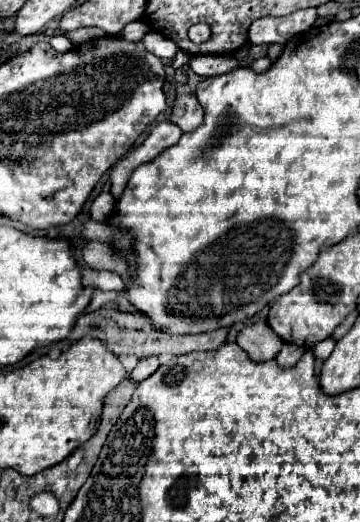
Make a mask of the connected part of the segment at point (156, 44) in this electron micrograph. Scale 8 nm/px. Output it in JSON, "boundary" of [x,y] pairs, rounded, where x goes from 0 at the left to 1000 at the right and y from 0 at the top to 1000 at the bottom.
{"boundary":[[[408,61],[392,80],[397,80],[403,96],[436,103],[453,115],[475,115],[481,111],[481,100],[497,96],[469,73],[458,73],[453,65],[436,65],[436,61]]]}

